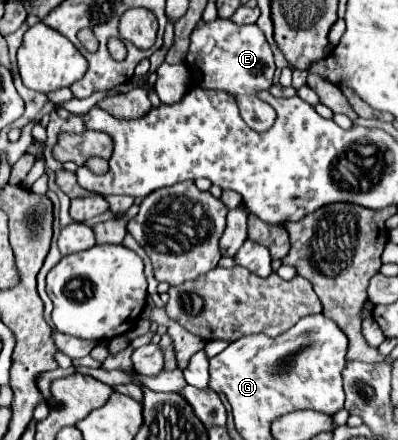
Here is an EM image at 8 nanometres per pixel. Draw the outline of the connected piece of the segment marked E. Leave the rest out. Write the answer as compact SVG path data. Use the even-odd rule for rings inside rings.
M216 19L202 27L196 27L190 35L190 47L186 55L192 81L204 89L222 89L236 97L242 119L254 131L266 131L276 119L276 111L256 97L256 91L270 89L274 77L272 49L258 25L236 25L226 19Z

